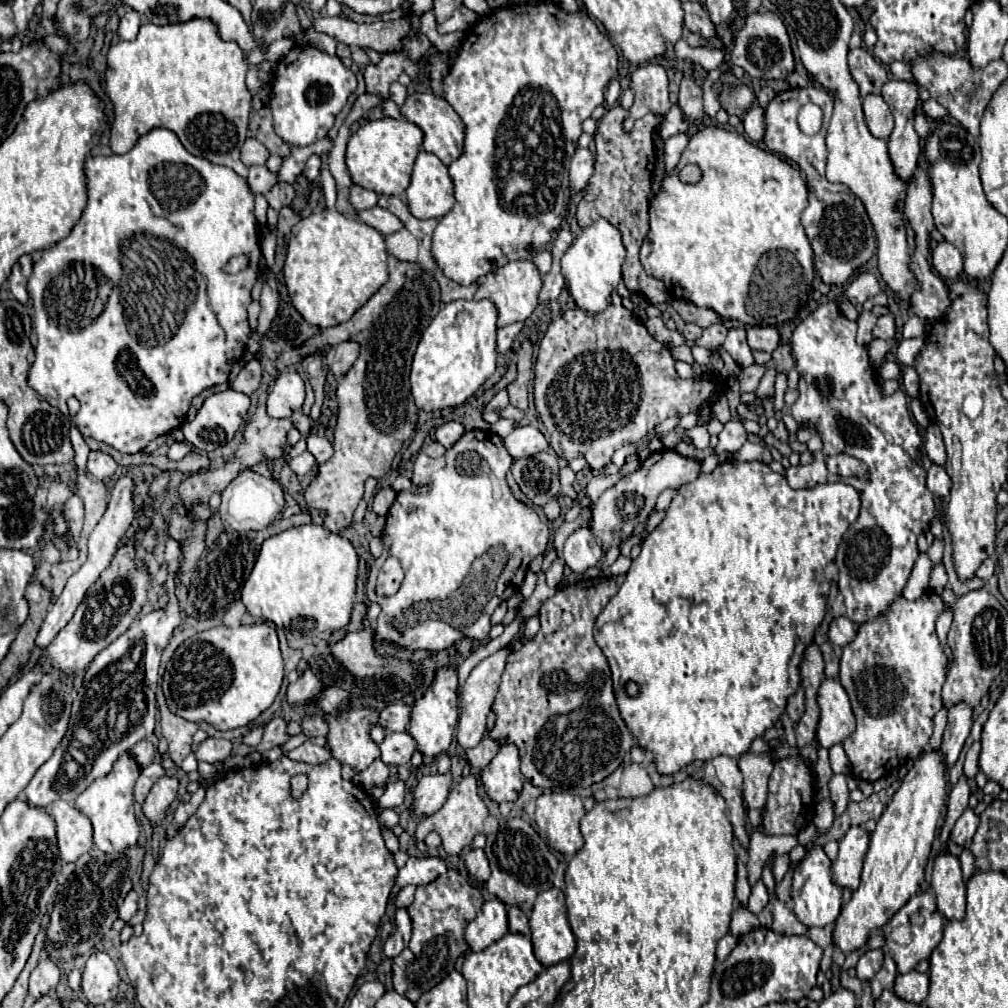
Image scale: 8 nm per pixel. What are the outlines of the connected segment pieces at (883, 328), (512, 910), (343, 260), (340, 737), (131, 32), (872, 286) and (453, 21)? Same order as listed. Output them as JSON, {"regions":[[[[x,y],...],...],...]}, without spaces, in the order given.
{"regions":[[[[889,311],[885,315],[881,315],[873,327],[873,337],[881,337],[881,339],[889,339],[895,335],[895,315]]],[[[511,905],[511,907],[509,907],[509,931],[519,931],[521,935],[531,937],[529,917],[527,917],[517,905]]],[[[315,211],[301,219],[287,243],[285,283],[295,309],[317,327],[345,323],[387,283],[385,239],[373,227],[337,211]]],[[[353,705],[341,707],[337,713],[327,715],[327,723],[329,723],[327,743],[333,751],[333,757],[345,765],[351,765],[355,771],[363,771],[375,759],[379,759],[381,757],[379,745],[369,735],[369,731],[377,723],[377,719],[379,719],[379,711],[375,707],[353,707]]],[[[127,11],[119,21],[119,29],[117,29],[119,39],[121,41],[133,41],[137,37],[139,25],[141,25],[141,15],[137,11]]],[[[861,273],[857,275],[849,287],[845,289],[845,297],[853,303],[853,305],[863,305],[869,297],[875,297],[877,293],[881,293],[879,281],[875,279],[875,275],[871,273]]],[[[457,7],[455,11],[453,11],[453,15],[447,19],[447,21],[443,21],[443,23],[439,23],[437,25],[437,31],[439,33],[453,33],[453,31],[469,31],[471,27],[475,27],[475,23],[477,23],[477,15],[473,13],[473,11],[469,11],[467,7]]]]}

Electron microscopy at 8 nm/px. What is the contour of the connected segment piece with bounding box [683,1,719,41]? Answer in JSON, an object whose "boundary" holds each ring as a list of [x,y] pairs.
{"boundary":[[[699,1],[685,3],[685,5],[683,5],[683,11],[685,11],[685,27],[687,27],[689,31],[701,33],[707,41],[719,39],[717,29],[715,29],[715,23],[709,19],[705,7],[701,7]]]}

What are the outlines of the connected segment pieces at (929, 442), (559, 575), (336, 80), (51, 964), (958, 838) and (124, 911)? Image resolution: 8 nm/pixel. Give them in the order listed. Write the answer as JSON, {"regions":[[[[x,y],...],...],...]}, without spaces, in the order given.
{"regions":[[[[929,423],[929,427],[925,429],[925,453],[931,459],[931,463],[943,465],[947,461],[943,435],[941,435],[937,423]]],[[[559,557],[551,563],[551,567],[549,567],[547,573],[545,573],[545,575],[547,575],[547,585],[549,585],[549,587],[555,587],[555,585],[563,579],[563,567],[565,567],[565,565],[563,565],[563,561],[561,561]]],[[[295,45],[281,57],[271,91],[271,111],[275,133],[289,145],[307,147],[323,139],[335,123],[335,117],[357,89],[353,71],[339,57],[327,55],[313,45]]],[[[41,957],[39,965],[33,969],[31,979],[29,979],[29,995],[31,997],[41,997],[45,993],[51,993],[61,977],[61,969],[55,959],[51,957]]],[[[965,809],[963,815],[957,819],[953,831],[951,831],[951,841],[957,845],[967,845],[979,825],[979,817],[973,813],[973,809]]],[[[131,891],[127,897],[125,897],[125,901],[123,901],[123,905],[119,907],[119,919],[123,919],[125,923],[137,913],[137,893],[135,891]]]]}

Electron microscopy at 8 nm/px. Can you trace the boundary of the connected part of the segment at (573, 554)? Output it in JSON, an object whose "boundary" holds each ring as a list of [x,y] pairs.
{"boundary":[[[589,527],[577,529],[569,537],[569,545],[565,547],[567,547],[567,565],[575,573],[585,573],[589,567],[595,567],[603,557],[603,551],[597,545],[595,537],[591,535]]]}

